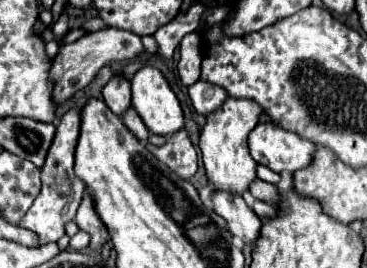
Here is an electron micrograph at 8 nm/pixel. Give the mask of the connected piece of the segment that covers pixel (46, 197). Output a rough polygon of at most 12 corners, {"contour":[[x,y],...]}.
{"contour":[[81,115],[61,117],[41,193],[19,221],[39,245],[59,241],[85,183],[73,173]]}

